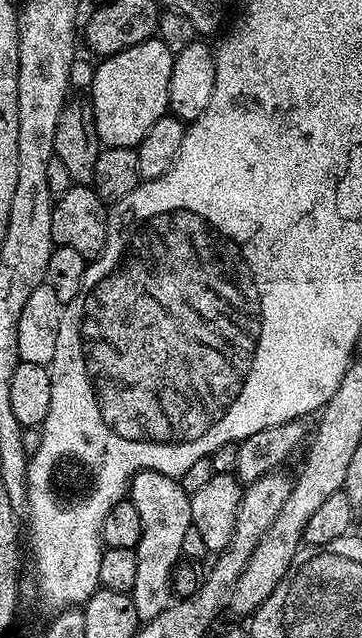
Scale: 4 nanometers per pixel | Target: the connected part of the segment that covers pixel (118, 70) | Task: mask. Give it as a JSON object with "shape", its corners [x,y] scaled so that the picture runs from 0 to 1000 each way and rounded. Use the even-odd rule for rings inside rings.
{"shape":[[[423,58],[268,97],[276,100],[254,118],[249,160],[265,207],[287,230],[384,230],[425,190],[467,179],[464,141],[478,91],[478,80],[439,58]]]}

